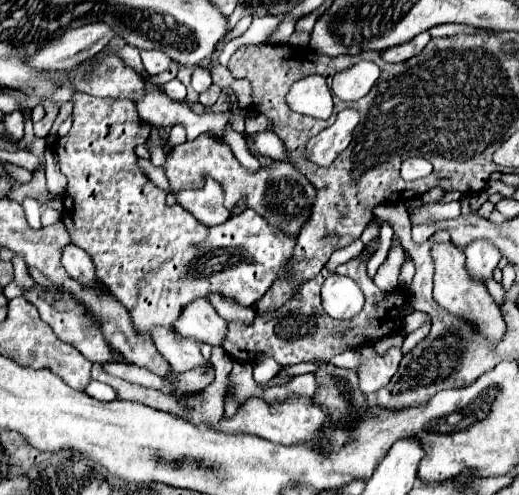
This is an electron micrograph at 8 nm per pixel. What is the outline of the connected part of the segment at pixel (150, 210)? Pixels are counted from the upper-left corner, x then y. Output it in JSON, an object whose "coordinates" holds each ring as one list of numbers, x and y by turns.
{"coordinates":[[77,92,71,96,71,102,73,126,67,136,55,142,61,172,67,176,67,194,63,200,65,212,61,219,71,234,73,244,83,248,93,258,97,278,119,302,123,302,141,334,151,338,151,326,173,328,175,318,191,300,199,296,207,298,213,292,233,298,243,306,253,306,275,280,287,274,287,264,293,256,297,236,289,236,283,230,267,224,267,220,255,210,247,208,245,212,231,216,221,228,203,228,179,204,171,208,165,204,165,190,157,188,137,164,139,158,135,154,135,146,147,140,149,126,143,126,133,100,95,98]]}

